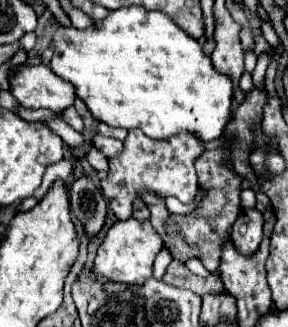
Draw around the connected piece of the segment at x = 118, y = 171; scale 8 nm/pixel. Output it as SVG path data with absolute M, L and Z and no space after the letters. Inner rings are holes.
M128 130L128 138L124 140L124 150L118 158L110 160L108 178L100 182L100 188L114 210L118 220L126 220L132 216L132 204L138 198L140 190L152 190L160 198L178 198L188 204L194 200L198 190L198 176L194 170L194 160L202 154L202 142L192 134L178 134L166 142L150 140L142 130Z

